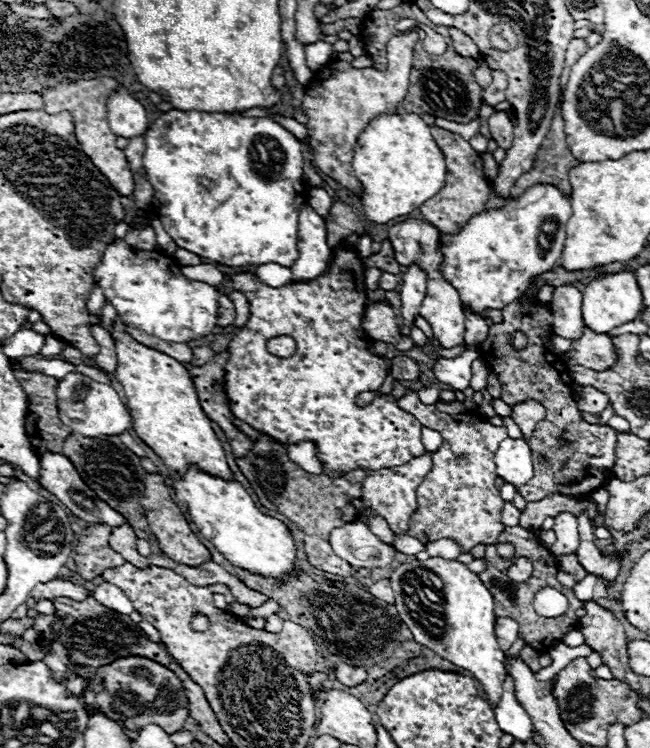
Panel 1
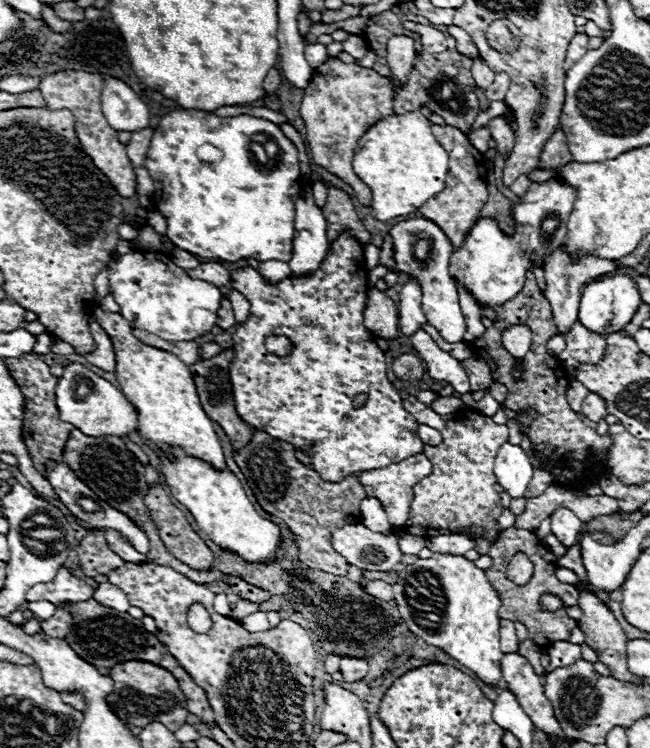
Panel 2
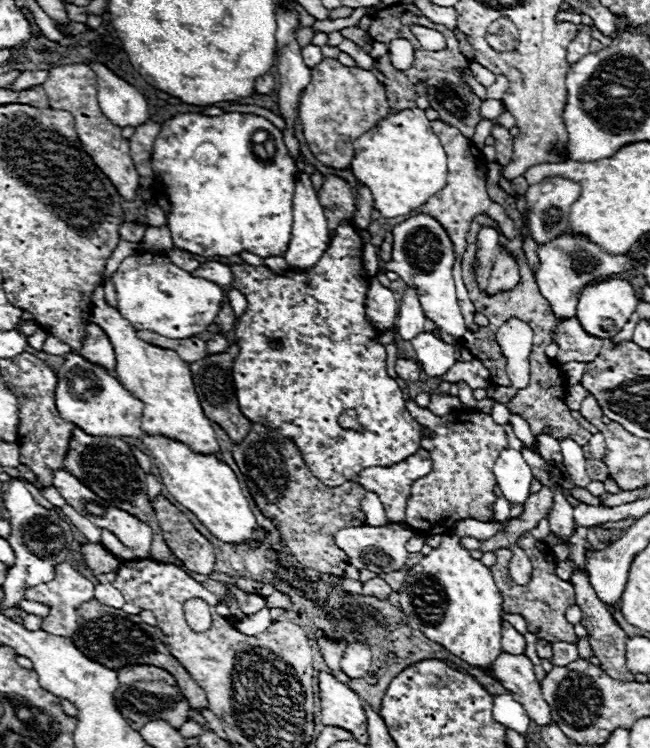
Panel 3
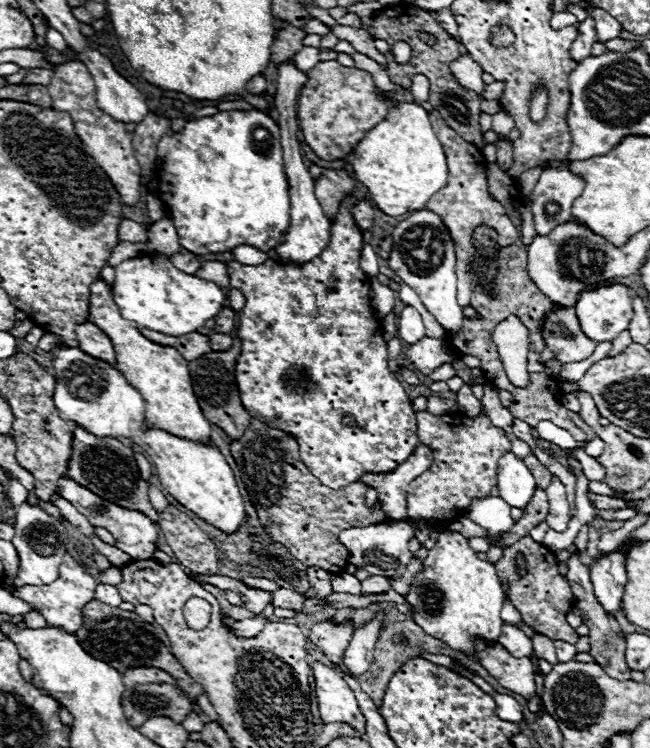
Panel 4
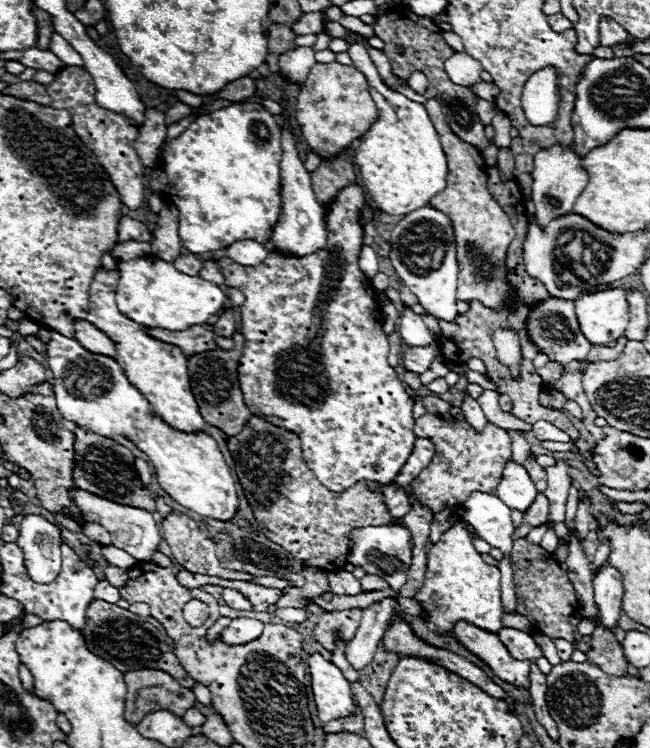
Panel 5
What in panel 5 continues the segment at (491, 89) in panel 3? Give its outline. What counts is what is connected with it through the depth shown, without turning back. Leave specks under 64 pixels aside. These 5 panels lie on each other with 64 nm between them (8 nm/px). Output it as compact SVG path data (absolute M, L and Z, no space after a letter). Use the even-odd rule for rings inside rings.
M480 82L472 90L476 90L476 96L480 96L480 98L488 100L488 102L494 102L496 96L500 94L500 88L496 84L492 84L492 82L490 84L488 82Z

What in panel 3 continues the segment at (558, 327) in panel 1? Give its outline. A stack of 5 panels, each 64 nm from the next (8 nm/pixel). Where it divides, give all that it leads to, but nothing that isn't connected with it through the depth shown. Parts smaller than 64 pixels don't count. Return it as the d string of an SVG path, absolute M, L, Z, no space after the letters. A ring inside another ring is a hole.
M570 232L552 240L550 244L538 246L538 258L540 258L540 268L534 276L536 276L542 296L550 302L552 312L558 320L576 316L578 296L586 284L634 268L634 264L628 262L626 254L624 256L608 256L608 252L604 252L602 248L596 248L596 244L590 244L584 238L574 238Z

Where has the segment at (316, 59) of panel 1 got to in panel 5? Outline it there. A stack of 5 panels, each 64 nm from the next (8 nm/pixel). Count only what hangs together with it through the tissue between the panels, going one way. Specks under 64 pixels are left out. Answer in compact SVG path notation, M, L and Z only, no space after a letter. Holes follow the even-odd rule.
M296 48L290 52L284 52L280 56L280 68L282 72L290 74L292 84L304 84L308 72L312 70L312 66L316 64L316 52L312 48Z

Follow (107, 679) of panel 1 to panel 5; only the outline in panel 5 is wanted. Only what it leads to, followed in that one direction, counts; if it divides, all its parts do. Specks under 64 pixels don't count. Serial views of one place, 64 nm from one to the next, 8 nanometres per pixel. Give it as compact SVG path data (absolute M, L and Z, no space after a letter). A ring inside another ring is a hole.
M134 670L134 672L128 672L124 674L124 682L128 686L128 692L126 692L126 710L124 710L124 716L130 724L138 724L146 714L152 714L152 712L158 712L158 710L166 710L166 712L172 712L174 716L182 718L184 712L188 708L194 706L196 698L192 694L192 690L188 688L182 688L172 676L168 676L166 672L162 670Z

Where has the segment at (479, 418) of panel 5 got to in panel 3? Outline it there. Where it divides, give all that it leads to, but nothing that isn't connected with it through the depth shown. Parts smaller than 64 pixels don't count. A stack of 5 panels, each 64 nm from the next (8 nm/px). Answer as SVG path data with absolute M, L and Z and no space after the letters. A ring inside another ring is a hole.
M456 382L458 384L458 388L460 388L460 402L466 406L466 408L470 408L470 410L474 410L474 406L476 406L476 400L474 400L474 396L472 396L472 388L466 384L466 382Z

